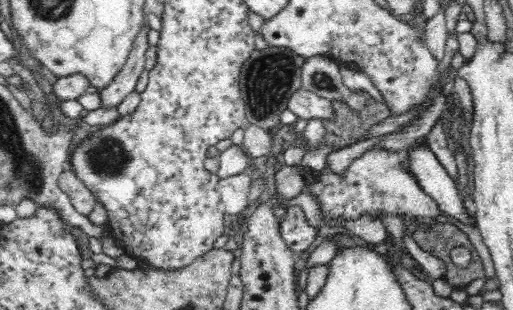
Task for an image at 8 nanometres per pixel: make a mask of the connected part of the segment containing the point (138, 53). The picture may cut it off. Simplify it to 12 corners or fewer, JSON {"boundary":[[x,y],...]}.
{"boundary":[[146,24],[119,75],[98,90],[98,109],[114,111],[134,93],[148,48]]}

